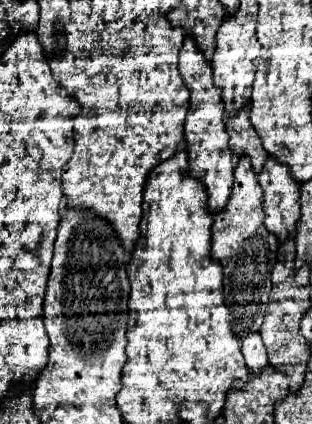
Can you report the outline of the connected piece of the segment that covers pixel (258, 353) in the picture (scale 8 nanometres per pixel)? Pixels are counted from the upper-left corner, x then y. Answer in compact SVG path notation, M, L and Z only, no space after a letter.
M249 332L241 338L241 352L245 356L245 364L251 372L259 374L267 366L267 352L263 348L263 340L259 332Z

